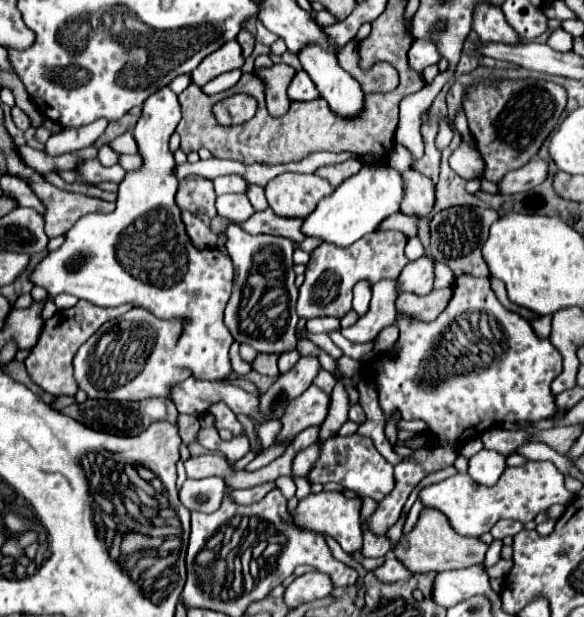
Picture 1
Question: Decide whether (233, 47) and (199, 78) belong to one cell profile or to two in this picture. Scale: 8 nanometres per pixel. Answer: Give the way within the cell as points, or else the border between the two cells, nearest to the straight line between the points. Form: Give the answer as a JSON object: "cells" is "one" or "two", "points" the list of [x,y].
{"cells":"one","points":[[220,68]]}

